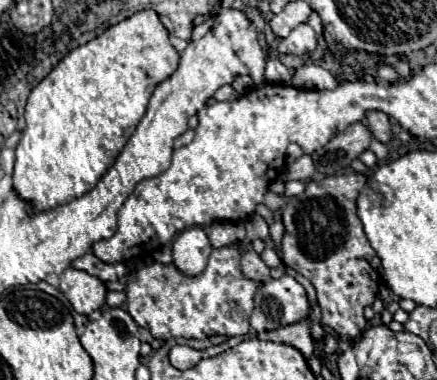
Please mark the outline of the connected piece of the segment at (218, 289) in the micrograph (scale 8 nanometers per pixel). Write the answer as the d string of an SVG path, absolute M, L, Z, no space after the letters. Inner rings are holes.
M219 248L213 250L207 262L207 268L201 276L185 276L175 266L163 264L141 264L135 274L129 274L127 264L105 264L95 258L91 252L77 258L71 266L91 276L97 276L103 282L121 280L127 284L127 310L133 320L147 328L155 338L197 338L205 340L209 336L243 336L249 332L249 316L253 310L253 296L259 288L257 282L243 278L239 268L241 252L237 248Z

